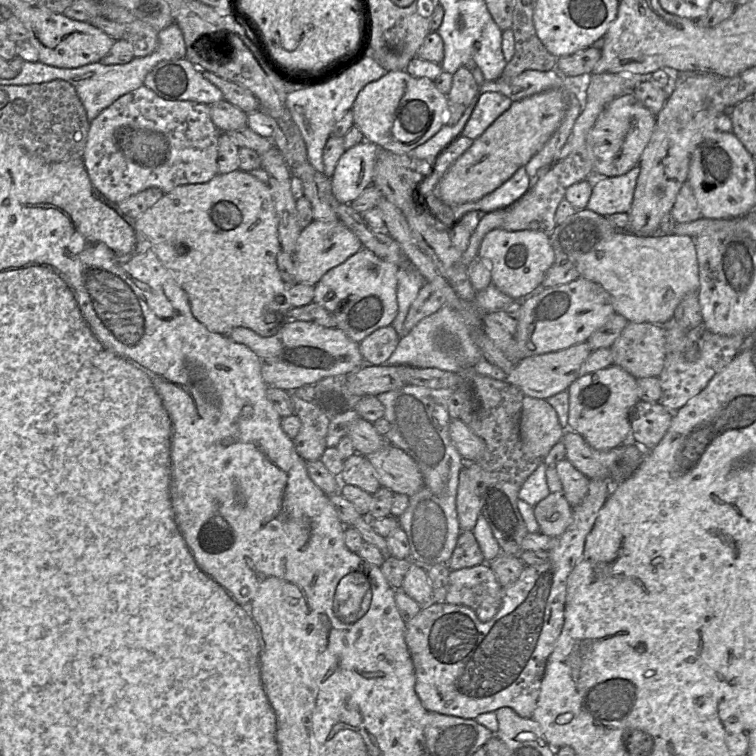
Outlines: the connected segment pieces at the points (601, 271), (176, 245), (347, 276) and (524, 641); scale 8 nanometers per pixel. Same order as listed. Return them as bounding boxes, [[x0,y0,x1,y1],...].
[[577,231,699,323],[134,169,299,337],[313,248,400,343],[405,479,616,719]]

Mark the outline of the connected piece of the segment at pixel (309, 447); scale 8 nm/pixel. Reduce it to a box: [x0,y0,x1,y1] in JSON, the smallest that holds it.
[290,391,331,462]

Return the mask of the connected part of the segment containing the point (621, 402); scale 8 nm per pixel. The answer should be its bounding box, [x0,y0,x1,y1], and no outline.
[568,365,639,450]

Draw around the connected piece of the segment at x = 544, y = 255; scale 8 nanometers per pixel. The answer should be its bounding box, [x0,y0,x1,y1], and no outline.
[478,228,555,300]

